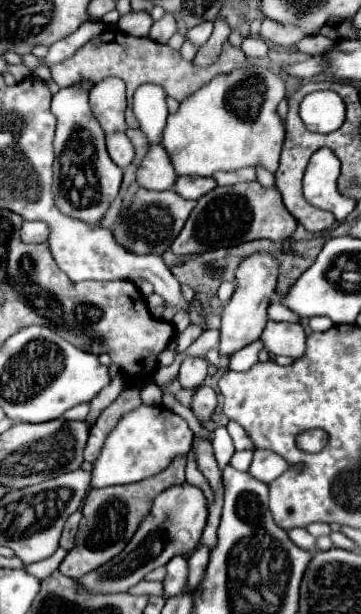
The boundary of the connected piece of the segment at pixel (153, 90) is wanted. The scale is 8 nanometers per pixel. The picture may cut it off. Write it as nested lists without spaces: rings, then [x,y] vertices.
[[[143,84],[133,96],[133,113],[139,121],[139,129],[149,143],[161,141],[161,129],[167,119],[165,91],[159,85]]]

